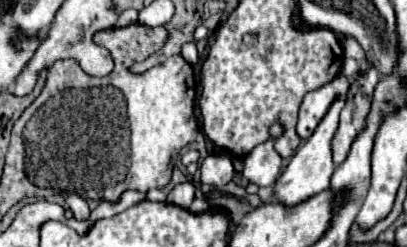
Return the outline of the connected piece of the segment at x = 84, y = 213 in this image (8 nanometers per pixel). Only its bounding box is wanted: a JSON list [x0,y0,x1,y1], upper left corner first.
[66,194,90,220]

